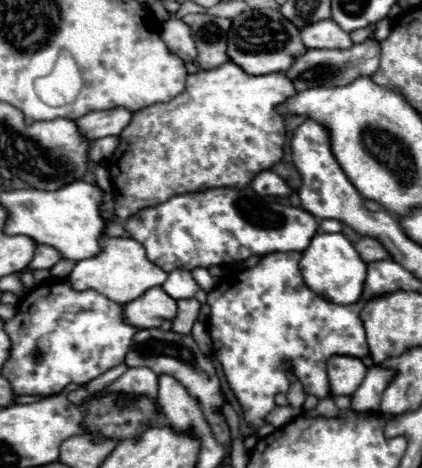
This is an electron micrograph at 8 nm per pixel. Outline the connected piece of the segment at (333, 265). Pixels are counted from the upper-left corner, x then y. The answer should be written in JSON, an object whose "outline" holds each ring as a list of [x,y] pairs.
{"outline":[[[315,234],[311,238],[311,244],[301,252],[299,268],[307,288],[335,304],[353,304],[355,300],[359,300],[367,276],[367,264],[359,258],[357,250],[343,234]]]}

